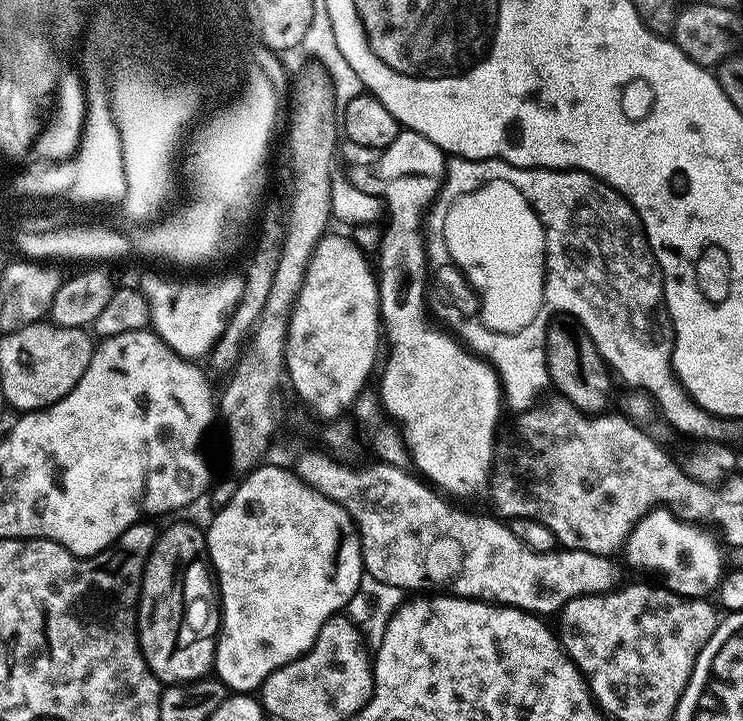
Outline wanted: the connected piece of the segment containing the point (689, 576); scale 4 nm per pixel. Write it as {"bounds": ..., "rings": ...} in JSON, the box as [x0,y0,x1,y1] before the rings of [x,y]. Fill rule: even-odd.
{"bounds":[622,506,726,597],"rings":[[[657,506],[632,527],[632,533],[624,542],[622,556],[628,559],[632,568],[661,572],[664,575],[663,587],[679,596],[711,597],[719,589],[720,579],[726,571],[725,549],[721,541],[717,537],[716,541],[704,528],[707,527],[681,519],[671,508]]]}

